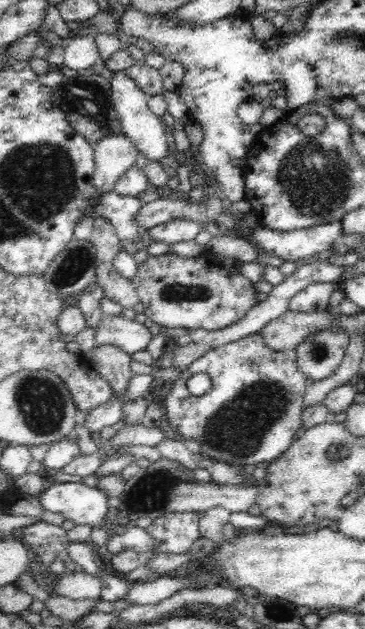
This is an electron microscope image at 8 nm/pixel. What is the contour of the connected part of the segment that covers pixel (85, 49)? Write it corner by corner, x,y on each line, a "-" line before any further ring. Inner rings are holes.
92,34
74,35
72,39
65,41
64,48
63,63
68,66
68,69
74,69
74,71
89,70
92,65
102,61

